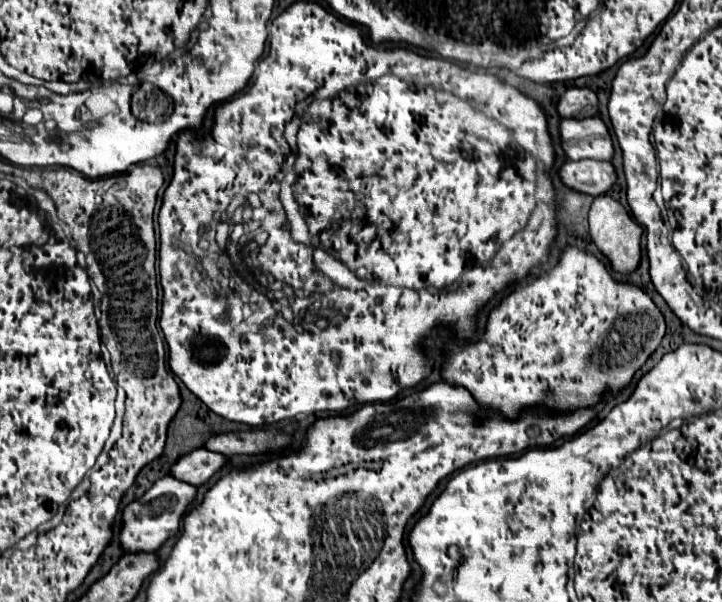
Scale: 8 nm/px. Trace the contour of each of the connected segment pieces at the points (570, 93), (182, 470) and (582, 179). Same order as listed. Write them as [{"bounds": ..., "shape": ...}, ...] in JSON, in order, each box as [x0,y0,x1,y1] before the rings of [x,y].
[{"bounds":[557,88,597,118],"shape":[[[569,88],[557,104],[563,118],[589,118],[597,114],[597,94],[591,88]]]},{"bounds":[171,448,229,486],"shape":[[[199,448],[199,450],[193,450],[193,452],[181,456],[179,462],[171,468],[171,476],[179,478],[183,482],[201,486],[211,476],[215,476],[227,462],[229,462],[227,456],[207,450],[207,448]]]},{"bounds":[559,160,617,196],"shape":[[[579,160],[579,162],[567,162],[559,170],[563,182],[579,192],[601,196],[611,190],[611,186],[617,182],[617,172],[611,162],[601,160]]]}]

